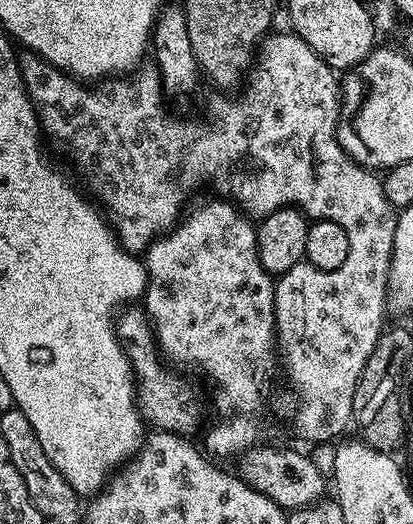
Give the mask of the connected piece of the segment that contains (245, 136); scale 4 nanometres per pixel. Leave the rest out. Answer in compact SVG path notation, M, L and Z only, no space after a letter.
M270 33L261 40L259 54L256 56L255 66L248 76L247 86L240 92L242 95L238 99L211 100L209 103L209 120L206 123L188 123L185 119L176 119L173 115L165 115L167 99L163 94L161 74L157 71L156 66L142 65L128 77L113 77L100 85L86 85L82 80L75 79L72 75L66 75L58 67L52 67L46 59L41 59L32 53L22 54L19 59L19 66L25 88L29 91L33 107L37 110L37 117L41 120L42 132L48 138L50 135L59 146L65 147L66 153L73 158L74 165L79 170L85 171L86 177L89 178L90 188L88 187L88 190L90 192L97 191L98 197L96 196L96 198L103 204L106 212L121 211L121 215L125 215L125 219L180 220L183 215L183 208L186 206L185 194L192 187L199 186L200 183L210 183L217 190L214 192L218 196L228 197L250 217L254 211L266 211L270 215L279 210L280 207L296 207L304 212L306 216L330 219L339 225L343 225L343 229L347 229L347 237L349 238L347 261L343 261L343 265L339 269L331 269L330 271L314 270L312 272L313 283L289 283L286 285L285 291L283 287L283 289L278 290L275 297L275 321L277 322L279 355L283 360L284 374L285 371L289 374L289 379L293 382L294 389L297 390L297 399L301 402L301 408L298 409L293 423L297 426L298 433L309 443L325 443L328 439L343 434L348 429L349 422L352 419L354 422L355 419L355 404L353 401L355 385L363 373L363 365L367 365L367 359L371 357L371 349L375 349L375 345L379 341L383 330L381 322L387 319L385 294L387 293L387 277L391 269L391 245L395 245L397 211L392 201L388 199L382 176L376 170L356 163L343 149L341 142L337 140L337 122L341 116L341 92L338 76L333 76L336 75L334 68L326 65L324 59L313 52L311 45L307 45L307 41L303 41L299 36L292 33L286 33L286 35Z

